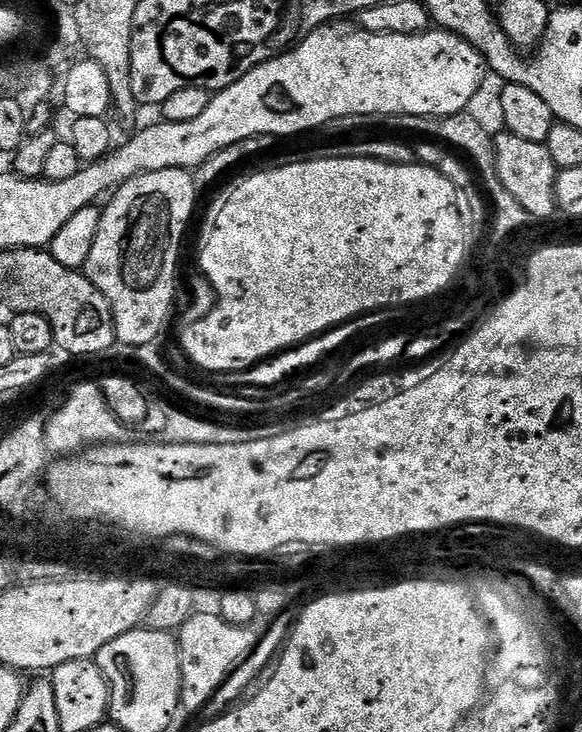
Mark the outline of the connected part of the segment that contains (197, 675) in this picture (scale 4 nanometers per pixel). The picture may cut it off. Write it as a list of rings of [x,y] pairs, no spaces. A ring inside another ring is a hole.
[[[215,611],[200,612],[188,617],[178,630],[180,642],[180,661],[182,662],[182,690],[180,708],[183,711],[196,712],[214,700],[218,691],[253,651],[258,643],[256,628],[234,626],[226,622]]]

